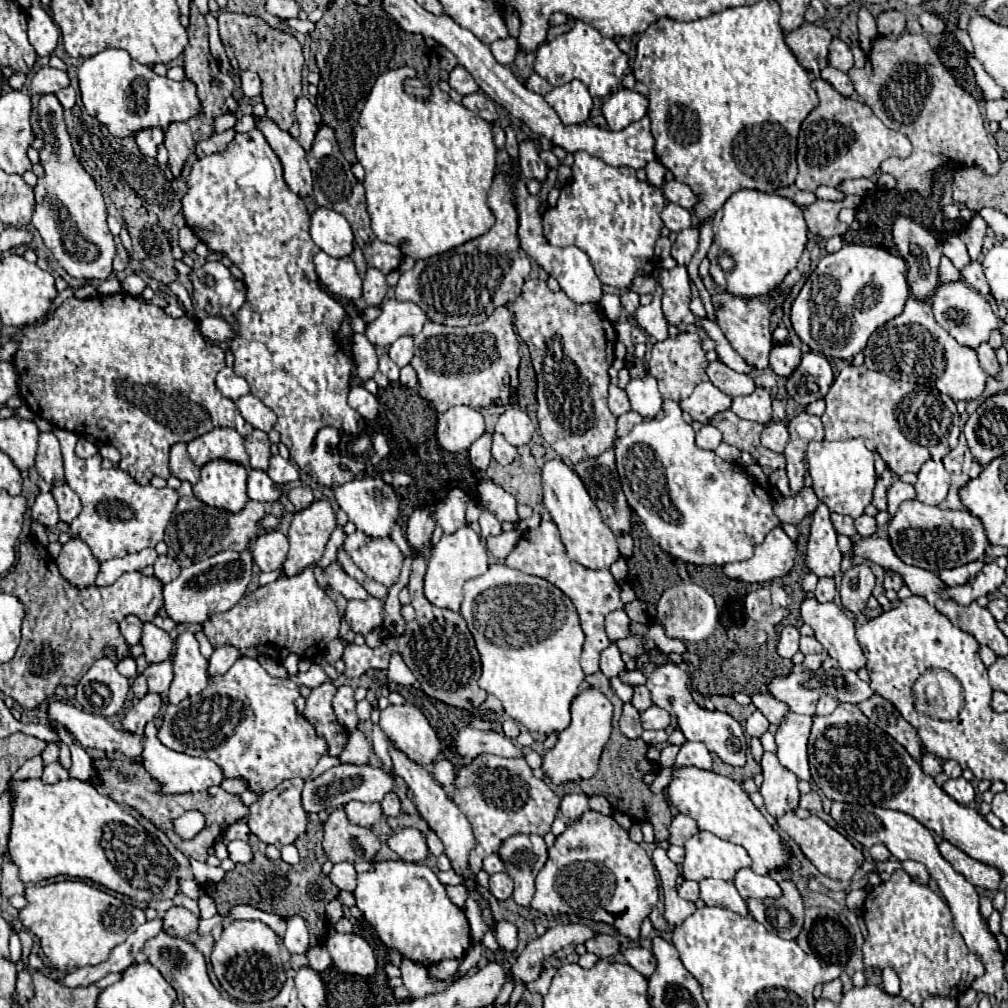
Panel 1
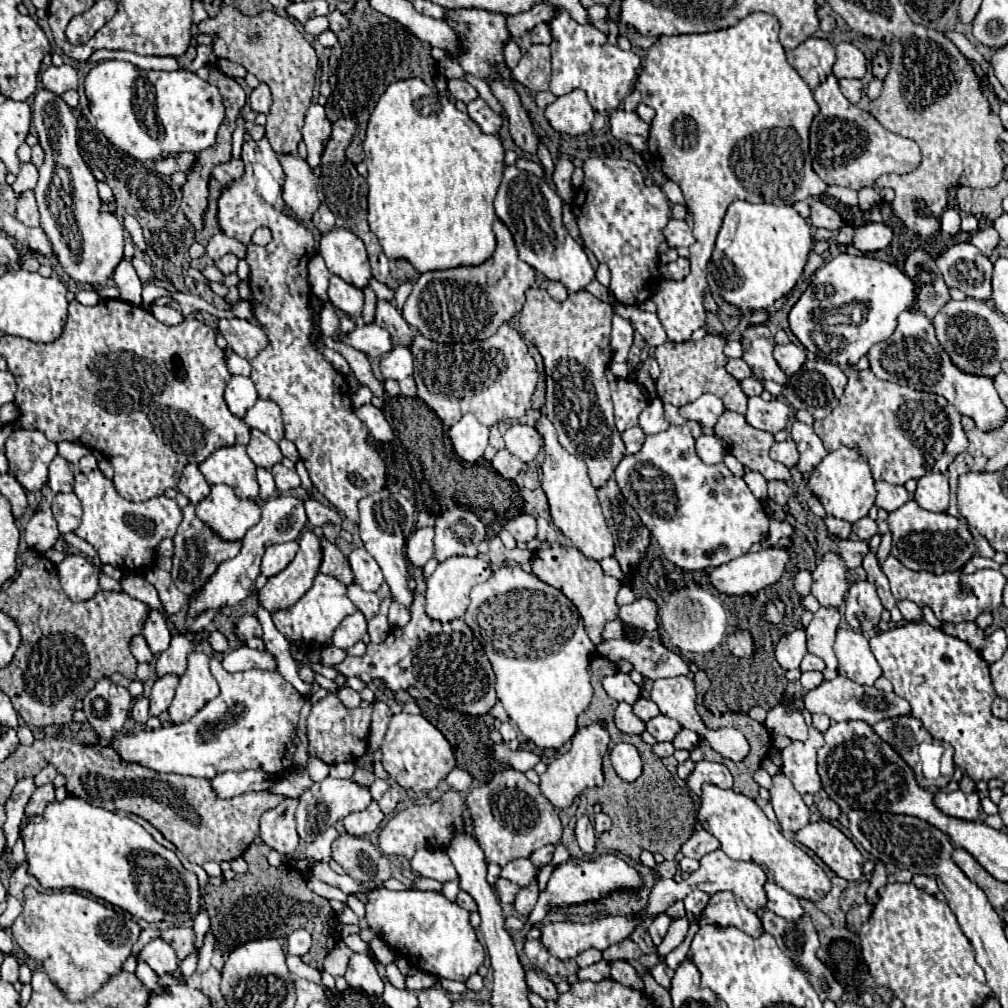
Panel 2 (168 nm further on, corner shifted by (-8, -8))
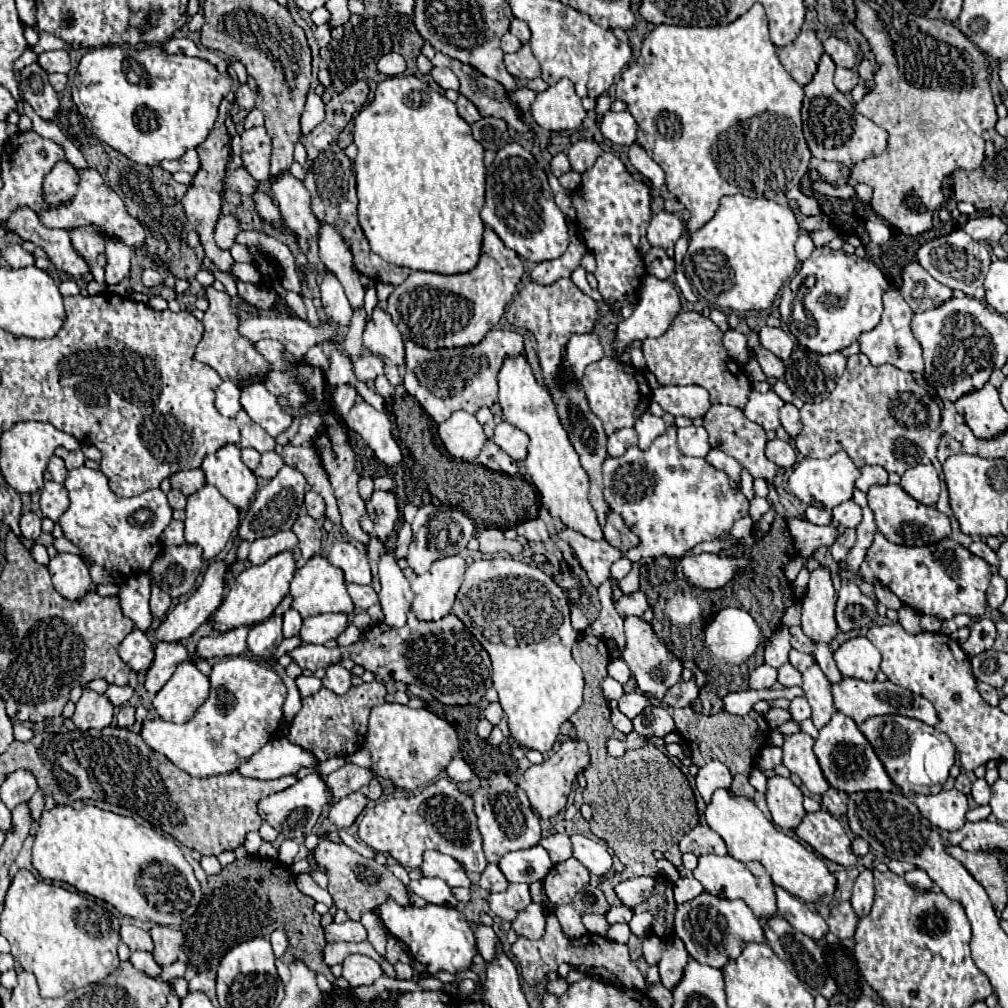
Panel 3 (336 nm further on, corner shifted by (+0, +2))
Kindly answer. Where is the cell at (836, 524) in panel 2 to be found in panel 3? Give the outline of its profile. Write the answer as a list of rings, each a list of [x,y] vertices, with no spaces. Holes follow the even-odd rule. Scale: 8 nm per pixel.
[[[810,505],[806,509],[806,519],[814,525],[830,525],[832,523],[832,513],[824,509],[822,505]]]

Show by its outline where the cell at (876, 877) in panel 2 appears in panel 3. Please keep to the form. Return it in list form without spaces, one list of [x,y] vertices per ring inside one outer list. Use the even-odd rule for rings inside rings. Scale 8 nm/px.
[[[864,869],[856,881],[854,881],[854,887],[852,887],[852,907],[856,911],[858,917],[864,917],[864,913],[868,913],[868,909],[872,907],[874,903],[874,885],[872,885],[872,869]]]

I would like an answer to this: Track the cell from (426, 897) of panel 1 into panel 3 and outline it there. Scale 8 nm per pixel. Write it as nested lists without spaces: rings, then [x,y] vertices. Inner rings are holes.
[[[394,899],[384,901],[374,909],[376,917],[384,923],[388,933],[400,941],[404,941],[410,949],[414,961],[428,965],[430,973],[448,971],[458,975],[470,969],[470,961],[476,955],[476,937],[464,913],[454,907],[442,907],[428,903],[426,907],[416,905],[398,905]]]

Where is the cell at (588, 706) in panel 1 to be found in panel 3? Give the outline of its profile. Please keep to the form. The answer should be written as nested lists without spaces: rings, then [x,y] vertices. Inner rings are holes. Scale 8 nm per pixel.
[[[564,739],[556,753],[552,753],[540,765],[532,765],[530,769],[526,769],[522,773],[518,785],[528,793],[528,799],[532,803],[534,811],[538,811],[540,817],[550,819],[550,817],[554,817],[566,805],[566,799],[568,799],[568,793],[570,793],[570,787],[572,787],[574,779],[588,765],[590,765],[588,743],[584,739]]]

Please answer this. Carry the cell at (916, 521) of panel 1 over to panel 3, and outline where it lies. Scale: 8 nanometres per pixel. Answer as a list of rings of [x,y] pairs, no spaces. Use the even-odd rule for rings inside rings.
[[[888,483],[888,485],[882,485],[882,487],[872,487],[868,491],[868,505],[874,511],[878,531],[888,541],[892,541],[896,545],[906,545],[906,547],[932,545],[932,543],[938,543],[938,541],[950,537],[950,533],[952,533],[950,519],[944,513],[912,499],[900,485]]]

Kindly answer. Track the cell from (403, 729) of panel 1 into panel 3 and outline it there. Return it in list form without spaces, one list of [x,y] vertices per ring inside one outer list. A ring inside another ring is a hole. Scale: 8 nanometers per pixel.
[[[384,703],[374,707],[370,713],[364,747],[370,751],[372,767],[382,779],[392,781],[396,787],[412,789],[436,779],[436,775],[444,771],[450,759],[458,753],[460,741],[454,727],[428,709],[410,709],[400,703]]]

